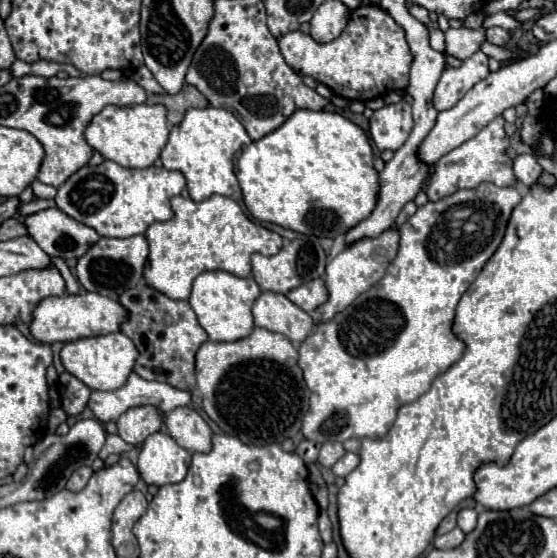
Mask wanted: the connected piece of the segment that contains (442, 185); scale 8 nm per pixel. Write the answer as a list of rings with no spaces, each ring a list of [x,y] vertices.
[[[496,117],[488,127],[484,127],[476,137],[466,141],[466,145],[456,147],[452,153],[440,159],[438,169],[432,173],[432,183],[426,187],[426,195],[430,201],[438,201],[442,197],[452,195],[458,189],[474,189],[480,183],[496,183],[498,187],[516,185],[516,177],[512,173],[512,159],[506,155],[510,147],[510,139],[504,133],[504,117]]]

